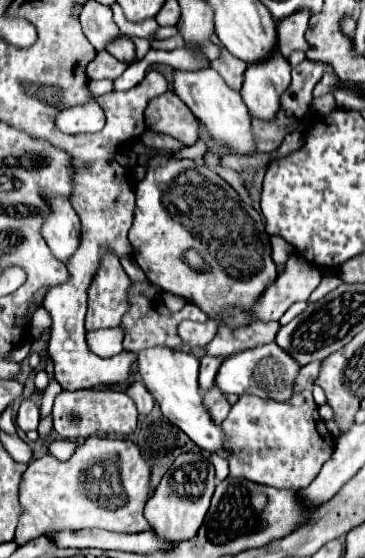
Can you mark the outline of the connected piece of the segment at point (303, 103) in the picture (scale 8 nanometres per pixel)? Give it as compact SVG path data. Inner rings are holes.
M304 58L298 66L292 68L292 84L282 94L282 108L288 116L302 120L304 112L312 104L312 88L324 76L326 70L328 64L314 62L308 58Z

